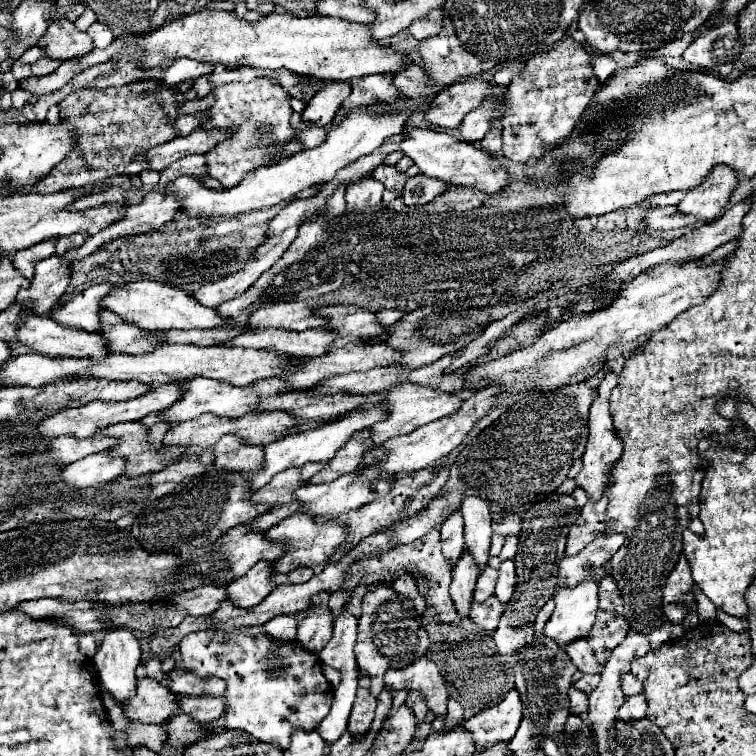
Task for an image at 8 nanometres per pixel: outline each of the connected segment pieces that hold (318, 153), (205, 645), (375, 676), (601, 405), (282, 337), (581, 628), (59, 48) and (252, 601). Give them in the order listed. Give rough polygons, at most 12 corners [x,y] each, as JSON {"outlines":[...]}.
{"outlines":[[[418,108],[344,112],[320,146],[212,190],[180,176],[164,192],[204,220],[296,198],[400,134]],[[192,632],[226,728],[288,748],[332,706],[318,656],[262,632]],[[392,586],[362,598],[358,668],[384,688],[388,666],[428,650],[410,598]],[[618,374],[598,386],[588,416],[584,468],[576,484],[598,500],[606,468],[622,456],[624,442],[610,416]],[[326,328],[252,330],[226,346],[282,356],[320,356],[332,344]],[[598,580],[558,588],[542,630],[558,646],[588,636]],[[54,20],[38,40],[52,60],[88,54],[92,40],[70,20]],[[256,562],[224,586],[228,600],[256,606],[272,592],[270,562]]]}

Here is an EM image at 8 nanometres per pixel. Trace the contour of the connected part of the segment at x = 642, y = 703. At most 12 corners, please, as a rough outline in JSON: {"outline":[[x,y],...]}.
{"outline":[[644,694],[628,696],[620,706],[620,720],[640,720],[646,716]]}

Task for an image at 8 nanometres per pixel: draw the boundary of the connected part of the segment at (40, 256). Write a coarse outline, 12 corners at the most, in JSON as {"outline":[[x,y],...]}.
{"outline":[[56,238],[38,242],[14,254],[12,264],[32,278],[36,262],[54,254]]}

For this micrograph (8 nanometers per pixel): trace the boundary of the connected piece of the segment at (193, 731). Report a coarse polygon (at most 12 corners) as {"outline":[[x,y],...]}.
{"outline":[[186,714],[162,724],[166,746],[190,746],[206,734]]}

